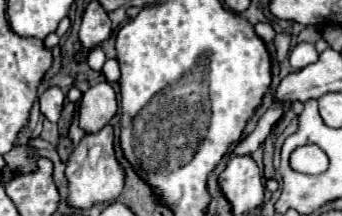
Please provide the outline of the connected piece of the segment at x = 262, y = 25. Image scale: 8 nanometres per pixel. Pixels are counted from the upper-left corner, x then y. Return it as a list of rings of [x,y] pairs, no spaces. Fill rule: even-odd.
[[[260,22],[254,26],[256,34],[263,39],[263,41],[267,41],[267,43],[271,43],[273,41],[273,37],[275,37],[275,31],[273,31],[273,27],[267,22]]]

